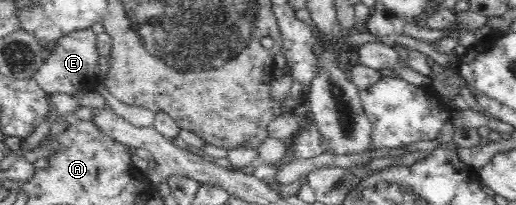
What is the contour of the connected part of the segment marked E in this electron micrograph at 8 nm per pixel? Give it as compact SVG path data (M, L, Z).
M91 28L69 32L61 38L57 38L57 44L55 44L55 48L52 48L51 55L35 72L33 78L50 95L55 93L73 94L79 88L91 87L97 81L95 68L98 65L99 57L97 35Z

